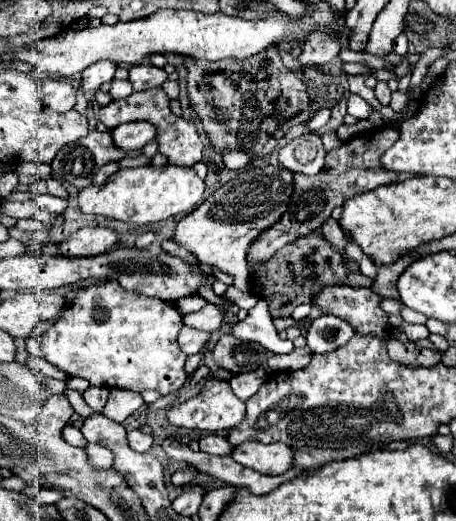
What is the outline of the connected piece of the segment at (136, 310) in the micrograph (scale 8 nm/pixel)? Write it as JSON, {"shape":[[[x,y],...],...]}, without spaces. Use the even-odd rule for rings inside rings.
{"shape":[[[115,280],[99,282],[79,290],[73,304],[41,336],[41,358],[67,376],[85,378],[93,386],[173,394],[187,380],[187,356],[177,344],[181,328],[183,320],[175,306],[159,298],[127,292]],[[97,312],[103,312],[103,318]]]}

